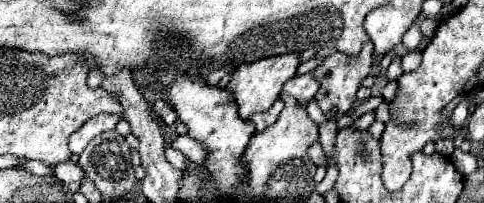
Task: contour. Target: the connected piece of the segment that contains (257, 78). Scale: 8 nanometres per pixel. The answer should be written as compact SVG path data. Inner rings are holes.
M284 54L284 56L268 56L264 60L256 60L252 64L240 64L232 72L232 80L228 84L228 90L234 94L238 108L240 108L240 118L248 120L250 114L254 112L264 112L268 110L280 96L282 86L286 80L296 76L296 68L300 64L300 54Z

